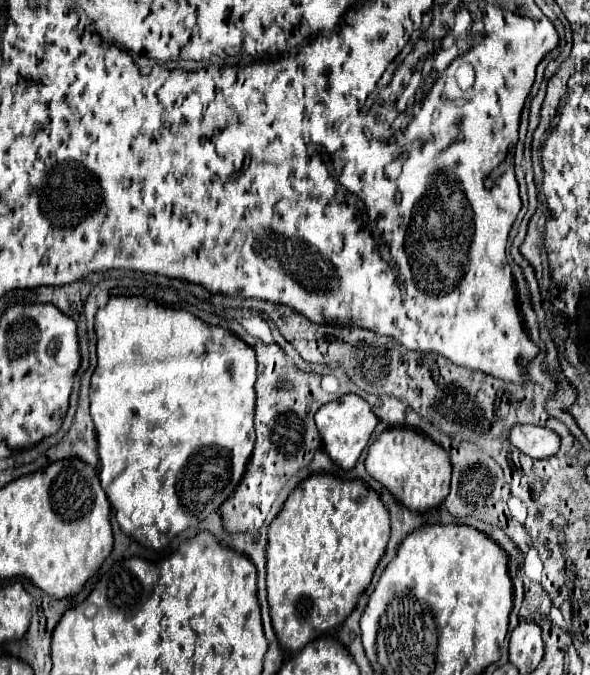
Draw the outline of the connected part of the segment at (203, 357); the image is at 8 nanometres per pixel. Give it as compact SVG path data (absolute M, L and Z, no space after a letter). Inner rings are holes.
M110 297L108 305L102 307L96 315L96 337L98 337L98 367L92 375L90 387L90 413L96 425L98 435L98 457L100 457L100 483L106 491L110 505L116 513L120 529L136 539L140 545L150 549L166 547L180 531L196 527L204 521L212 511L216 511L238 487L248 459L254 449L254 381L256 381L256 355L254 349L244 343L232 331L200 321L188 311L166 309L158 301L150 301L144 297Z

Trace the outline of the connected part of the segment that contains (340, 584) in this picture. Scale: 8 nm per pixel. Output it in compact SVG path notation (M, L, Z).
M314 473L290 493L282 511L270 523L266 549L268 603L282 649L300 651L310 639L316 639L316 635L338 629L346 621L350 611L354 611L358 597L370 585L388 539L388 511L380 501L380 495L360 481L340 481L328 473Z

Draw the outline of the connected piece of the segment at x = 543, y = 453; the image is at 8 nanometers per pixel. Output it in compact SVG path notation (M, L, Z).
M514 425L510 429L510 441L522 453L534 459L546 459L550 455L556 455L560 447L560 437L552 429L538 425Z

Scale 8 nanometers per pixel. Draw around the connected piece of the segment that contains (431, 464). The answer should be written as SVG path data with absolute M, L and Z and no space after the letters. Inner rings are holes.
M386 429L370 447L366 457L368 473L380 481L410 511L424 513L444 503L450 491L450 455L424 433L414 429Z

